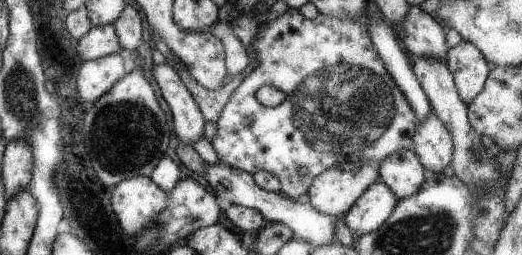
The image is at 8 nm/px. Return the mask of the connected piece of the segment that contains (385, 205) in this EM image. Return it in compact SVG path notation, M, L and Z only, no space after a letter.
M382 180L372 184L345 215L345 224L355 237L376 231L392 215L399 201L383 184Z

